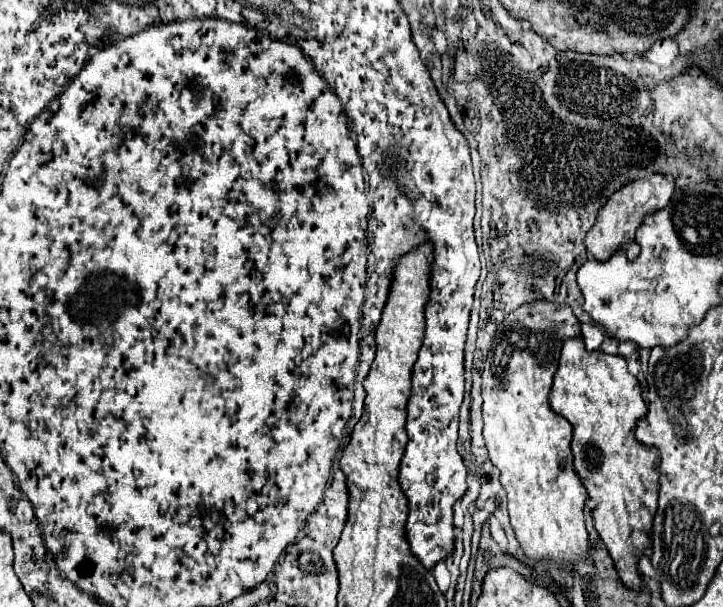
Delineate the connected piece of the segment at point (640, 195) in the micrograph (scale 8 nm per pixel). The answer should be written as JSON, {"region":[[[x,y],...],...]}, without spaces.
{"region":[[[650,174],[642,180],[630,182],[624,188],[620,188],[600,208],[596,224],[586,234],[584,244],[586,244],[588,252],[596,260],[608,260],[616,252],[624,252],[628,260],[636,260],[636,256],[640,254],[640,246],[634,242],[634,238],[636,238],[634,234],[636,234],[638,226],[644,222],[646,214],[654,214],[656,210],[668,206],[672,194],[674,194],[674,178],[668,178],[668,176],[662,176],[662,174]]]}

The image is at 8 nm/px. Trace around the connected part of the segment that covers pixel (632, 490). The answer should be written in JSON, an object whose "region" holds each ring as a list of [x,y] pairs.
{"region":[[[582,336],[568,338],[562,344],[560,352],[560,364],[554,374],[554,384],[550,392],[550,408],[564,416],[572,428],[572,452],[574,452],[574,468],[592,500],[598,502],[598,506],[592,510],[596,530],[606,544],[616,570],[622,578],[622,582],[634,590],[640,590],[640,574],[638,574],[638,556],[646,550],[650,550],[650,530],[652,530],[652,518],[658,508],[658,450],[648,448],[640,444],[634,438],[638,420],[646,414],[646,404],[640,396],[640,384],[636,376],[632,376],[626,368],[626,360],[622,356],[610,356],[600,350],[588,352],[584,348]]]}

